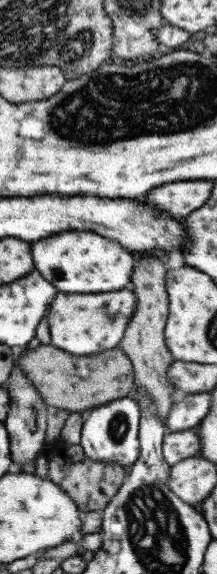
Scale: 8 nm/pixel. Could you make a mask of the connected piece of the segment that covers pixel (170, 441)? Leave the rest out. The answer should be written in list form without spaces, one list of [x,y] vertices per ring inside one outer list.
[[[196,426],[186,431],[165,434],[161,443],[164,461],[170,467],[177,461],[194,456],[199,453],[199,441]]]

